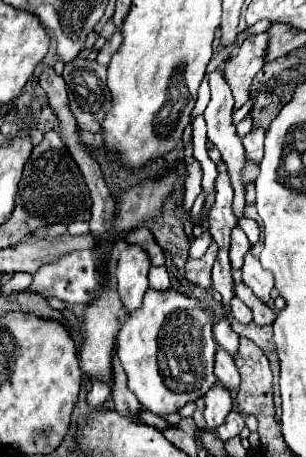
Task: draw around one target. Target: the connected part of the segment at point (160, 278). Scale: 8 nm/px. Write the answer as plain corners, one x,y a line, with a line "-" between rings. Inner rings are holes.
165,266
149,270
149,288
159,290
159,292
169,288
169,276
167,276
167,268

